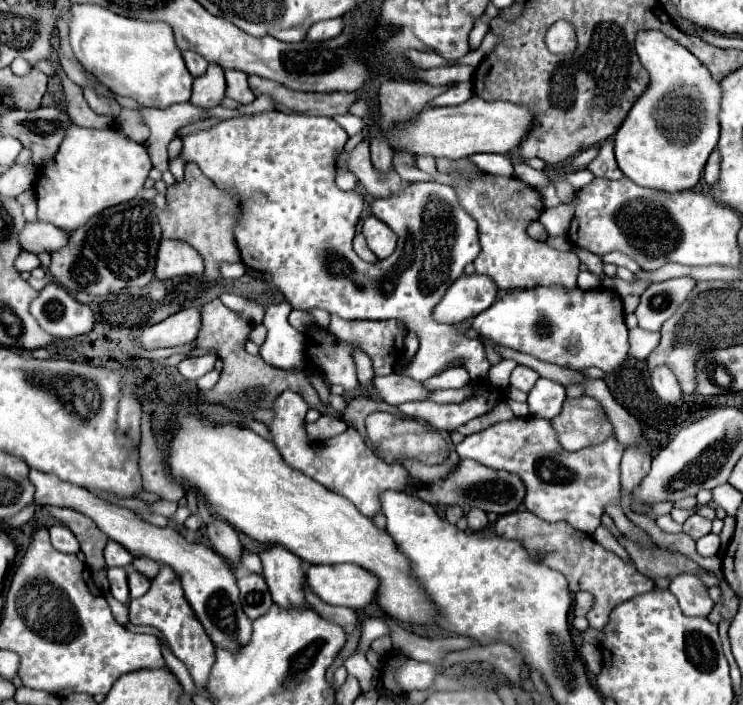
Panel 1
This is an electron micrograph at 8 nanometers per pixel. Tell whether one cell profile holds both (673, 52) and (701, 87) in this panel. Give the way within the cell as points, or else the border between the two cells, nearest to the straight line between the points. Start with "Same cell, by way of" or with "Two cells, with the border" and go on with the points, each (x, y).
Same cell, by way of (689, 72)

